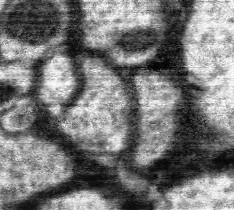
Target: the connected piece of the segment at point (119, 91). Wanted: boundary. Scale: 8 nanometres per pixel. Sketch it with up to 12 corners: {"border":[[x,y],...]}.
{"border":[[92,54],[82,90],[48,118],[60,140],[94,154],[133,146],[132,70]]}

